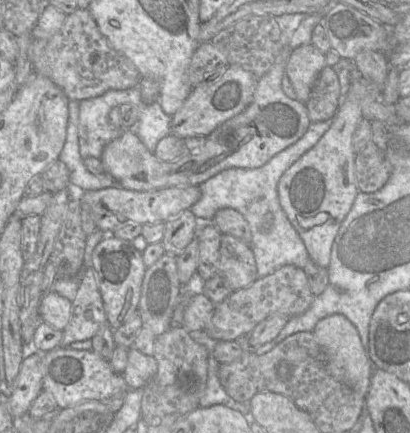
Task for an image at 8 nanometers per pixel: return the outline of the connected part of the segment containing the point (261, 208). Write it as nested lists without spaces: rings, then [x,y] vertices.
[[[332,120],[311,123],[297,142],[274,155],[259,168],[228,168],[199,185],[201,197],[190,207],[199,222],[212,222],[215,213],[222,208],[237,210],[248,222],[252,235],[250,247],[256,261],[258,278],[265,277],[284,265],[303,268],[310,259],[302,239],[280,205],[277,186],[283,173],[319,141],[331,123]]]

